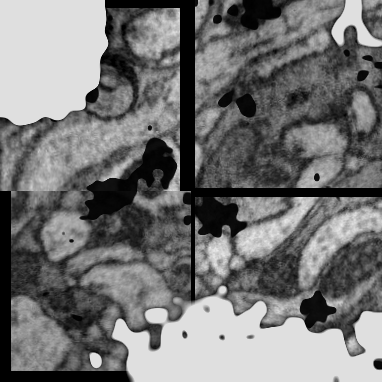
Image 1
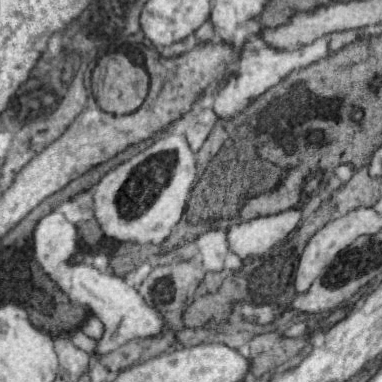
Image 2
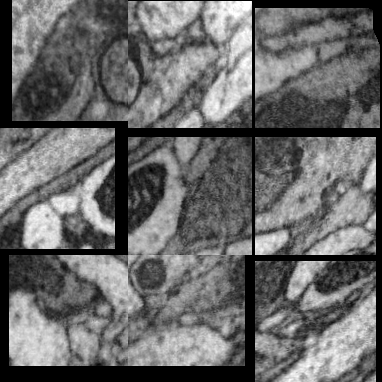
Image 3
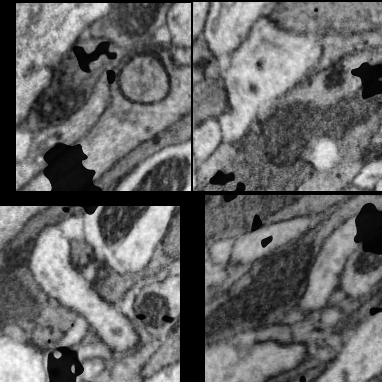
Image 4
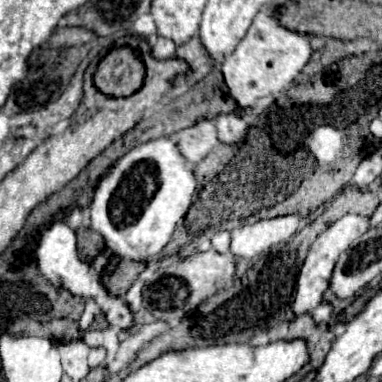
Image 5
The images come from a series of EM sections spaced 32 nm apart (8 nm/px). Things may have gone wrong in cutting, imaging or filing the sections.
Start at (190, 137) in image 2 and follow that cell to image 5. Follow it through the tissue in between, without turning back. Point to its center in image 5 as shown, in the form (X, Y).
(197, 142)

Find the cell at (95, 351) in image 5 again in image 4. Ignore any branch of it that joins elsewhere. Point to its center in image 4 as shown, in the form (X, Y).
(89, 372)

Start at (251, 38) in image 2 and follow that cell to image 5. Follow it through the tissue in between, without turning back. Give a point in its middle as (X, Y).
(271, 57)

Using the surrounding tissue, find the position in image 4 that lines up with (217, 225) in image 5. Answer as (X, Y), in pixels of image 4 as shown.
(219, 234)

